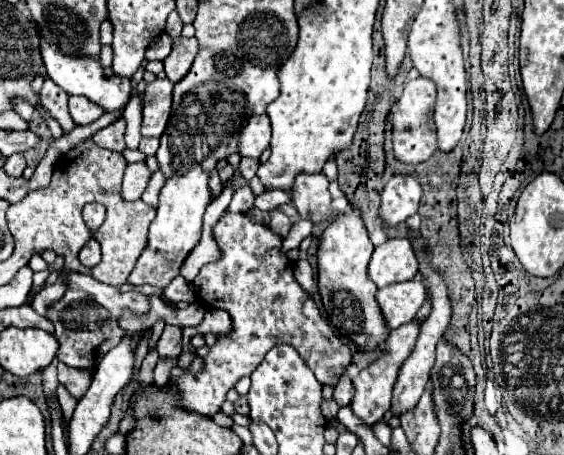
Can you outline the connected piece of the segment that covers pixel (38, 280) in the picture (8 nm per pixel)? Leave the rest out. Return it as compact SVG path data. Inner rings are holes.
M45 270L45 272L37 272L35 276L33 276L33 286L31 286L31 292L29 292L29 296L27 296L27 304L31 304L33 302L33 296L43 288L43 284L47 282L47 276L49 276L49 272Z

